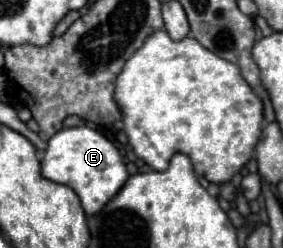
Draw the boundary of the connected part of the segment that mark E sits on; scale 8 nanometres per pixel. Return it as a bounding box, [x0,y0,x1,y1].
[42,126,128,216]

